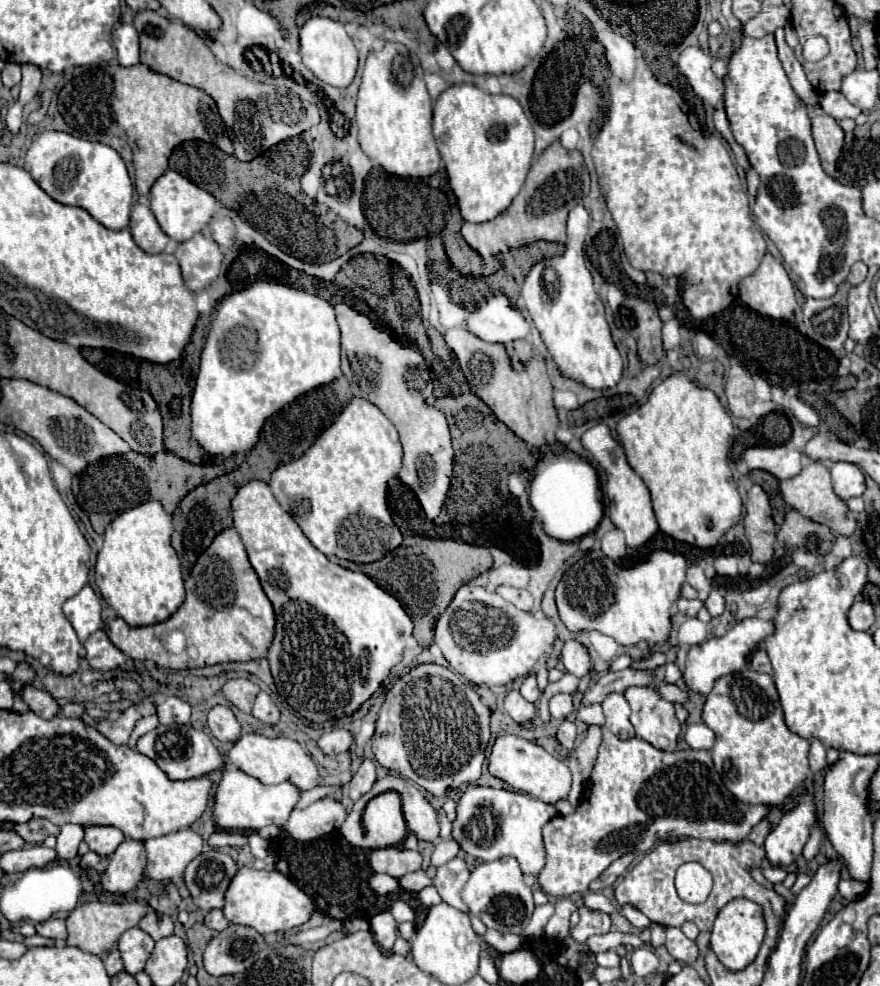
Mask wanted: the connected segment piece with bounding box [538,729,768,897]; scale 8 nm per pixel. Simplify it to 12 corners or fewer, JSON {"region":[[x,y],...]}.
{"region":[[604,729],[572,815],[542,831],[554,897],[668,837],[740,841],[710,751]]}

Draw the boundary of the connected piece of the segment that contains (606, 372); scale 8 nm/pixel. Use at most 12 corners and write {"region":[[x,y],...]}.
{"region":[[590,215],[564,255],[530,269],[522,299],[562,375],[590,389],[624,361],[584,261]]}

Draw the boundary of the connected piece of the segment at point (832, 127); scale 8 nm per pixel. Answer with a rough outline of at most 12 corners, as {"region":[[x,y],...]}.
{"region":[[810,105],[812,135],[822,167],[832,175],[844,131],[818,105]]}

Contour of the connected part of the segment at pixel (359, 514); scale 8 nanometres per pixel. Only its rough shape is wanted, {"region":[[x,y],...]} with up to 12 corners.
{"region":[[354,397],[270,489],[324,555],[402,543],[394,423]]}

